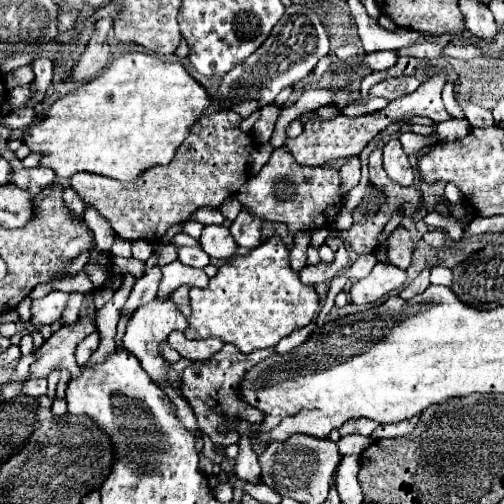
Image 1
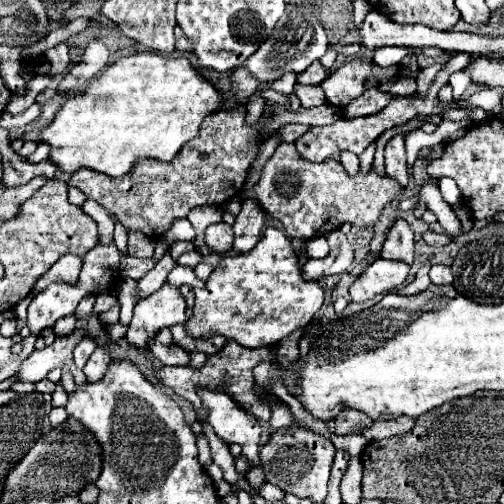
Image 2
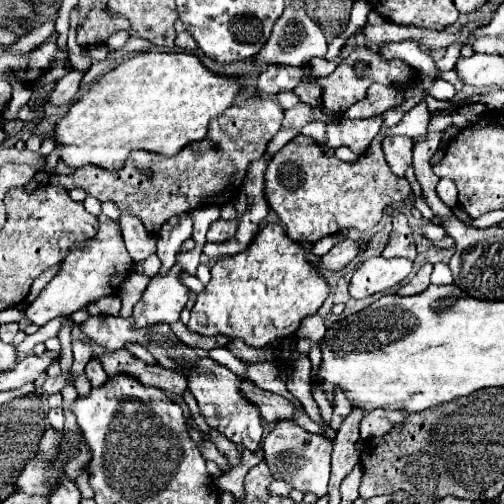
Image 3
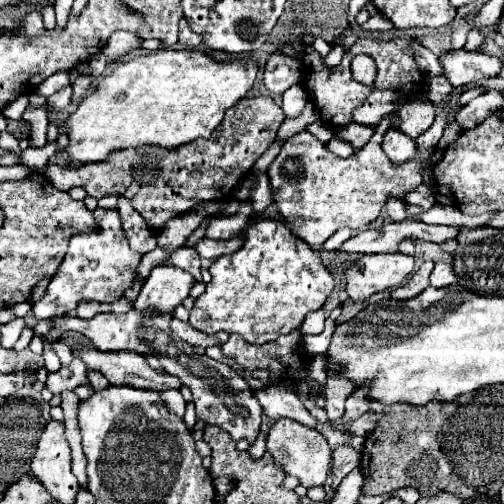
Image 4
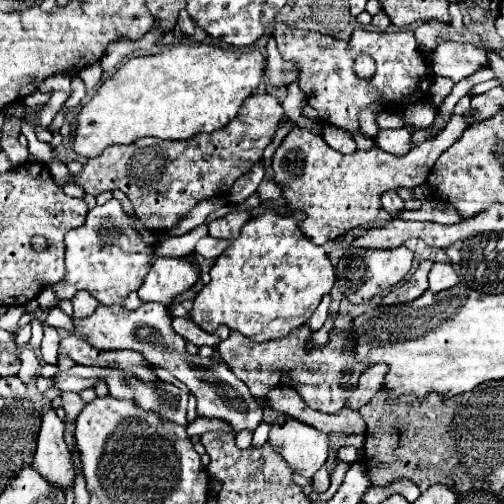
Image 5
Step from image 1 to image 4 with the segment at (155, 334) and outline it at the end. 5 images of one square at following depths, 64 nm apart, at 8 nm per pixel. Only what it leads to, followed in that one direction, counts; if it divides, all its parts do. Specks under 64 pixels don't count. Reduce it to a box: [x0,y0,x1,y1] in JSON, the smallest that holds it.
[134,266,194,316]

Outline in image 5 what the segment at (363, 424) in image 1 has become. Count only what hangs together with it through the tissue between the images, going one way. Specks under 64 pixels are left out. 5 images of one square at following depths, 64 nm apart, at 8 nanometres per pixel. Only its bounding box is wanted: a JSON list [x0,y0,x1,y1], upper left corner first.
[218,312,362,414]

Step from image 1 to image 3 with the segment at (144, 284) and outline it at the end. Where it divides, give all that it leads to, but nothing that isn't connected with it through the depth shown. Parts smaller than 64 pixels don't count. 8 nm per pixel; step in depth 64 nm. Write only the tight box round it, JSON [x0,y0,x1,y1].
[158,214,192,276]

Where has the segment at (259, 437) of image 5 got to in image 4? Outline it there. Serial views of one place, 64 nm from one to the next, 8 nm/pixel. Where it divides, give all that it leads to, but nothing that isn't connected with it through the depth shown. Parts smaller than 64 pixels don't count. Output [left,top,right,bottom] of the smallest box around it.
[248,434,266,460]

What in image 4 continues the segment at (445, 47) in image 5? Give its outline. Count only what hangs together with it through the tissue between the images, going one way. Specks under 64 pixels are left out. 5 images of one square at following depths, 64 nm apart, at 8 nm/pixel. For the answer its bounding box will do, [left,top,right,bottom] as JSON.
[440,52,502,88]

